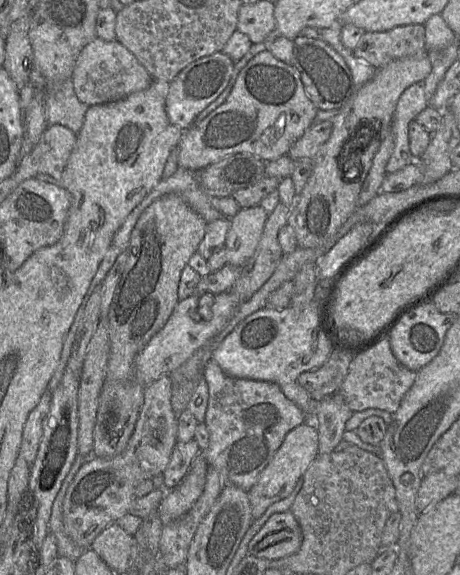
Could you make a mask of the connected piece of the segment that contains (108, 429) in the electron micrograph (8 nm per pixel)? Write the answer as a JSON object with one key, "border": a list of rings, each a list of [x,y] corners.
{"border":[[[169,194],[155,200],[140,215],[134,226],[127,247],[127,262],[115,289],[108,314],[110,351],[107,371],[99,396],[99,406],[93,431],[93,456],[113,457],[127,447],[144,403],[145,386],[134,375],[134,362],[150,339],[162,329],[179,302],[178,285],[182,270],[190,257],[197,252],[205,235],[207,222],[182,198]]]}

